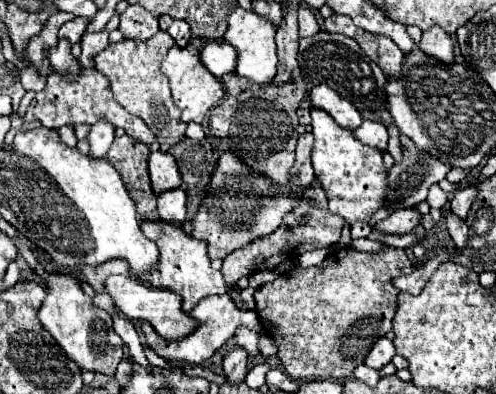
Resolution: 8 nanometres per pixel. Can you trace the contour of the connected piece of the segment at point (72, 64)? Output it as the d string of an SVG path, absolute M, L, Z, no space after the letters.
M60 39L60 43L50 49L48 57L54 71L68 71L70 79L78 77L78 61L70 53L70 43L66 39Z

